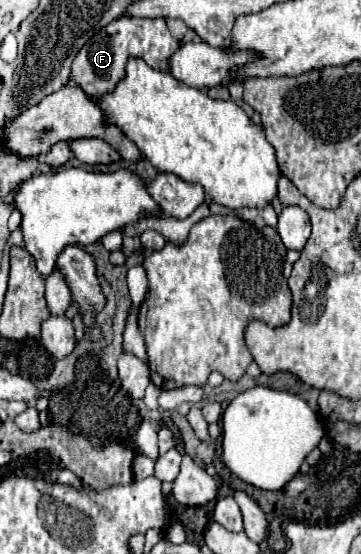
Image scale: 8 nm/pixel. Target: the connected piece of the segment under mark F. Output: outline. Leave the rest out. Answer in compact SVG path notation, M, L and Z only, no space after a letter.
M122 16L118 20L112 20L100 36L88 40L82 50L76 54L72 62L72 78L78 82L78 86L88 96L100 96L104 92L110 92L116 82L124 78L124 66L130 56L142 58L150 68L166 72L168 70L168 58L178 48L178 40L172 38L164 18L132 18Z

